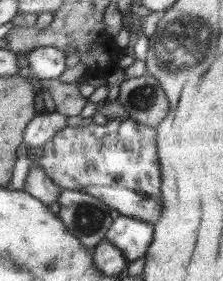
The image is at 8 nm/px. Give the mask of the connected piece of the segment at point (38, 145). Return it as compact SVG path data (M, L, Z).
M46 112L37 114L37 117L28 124L25 128L24 140L27 148L31 149L31 156L28 159L33 159L32 167L39 167L40 159L42 158L42 147L57 133L63 131L67 127L68 116L54 112Z

